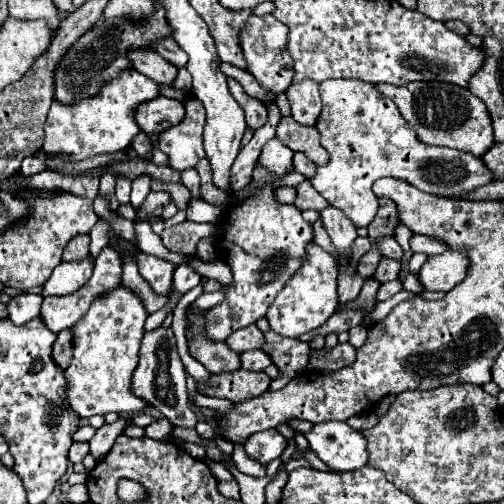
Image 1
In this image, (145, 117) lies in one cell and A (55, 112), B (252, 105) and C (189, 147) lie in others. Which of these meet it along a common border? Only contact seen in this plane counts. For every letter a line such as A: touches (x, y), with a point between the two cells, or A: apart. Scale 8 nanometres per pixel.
A: touches (137, 110)
B: apart
C: touches (177, 123)

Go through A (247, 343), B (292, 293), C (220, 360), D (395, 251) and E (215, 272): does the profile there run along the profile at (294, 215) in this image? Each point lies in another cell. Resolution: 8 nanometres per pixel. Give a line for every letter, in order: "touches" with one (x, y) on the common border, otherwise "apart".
A: touches (239, 329)
B: touches (289, 277)
C: touches (205, 332)
D: apart
E: touches (230, 271)

